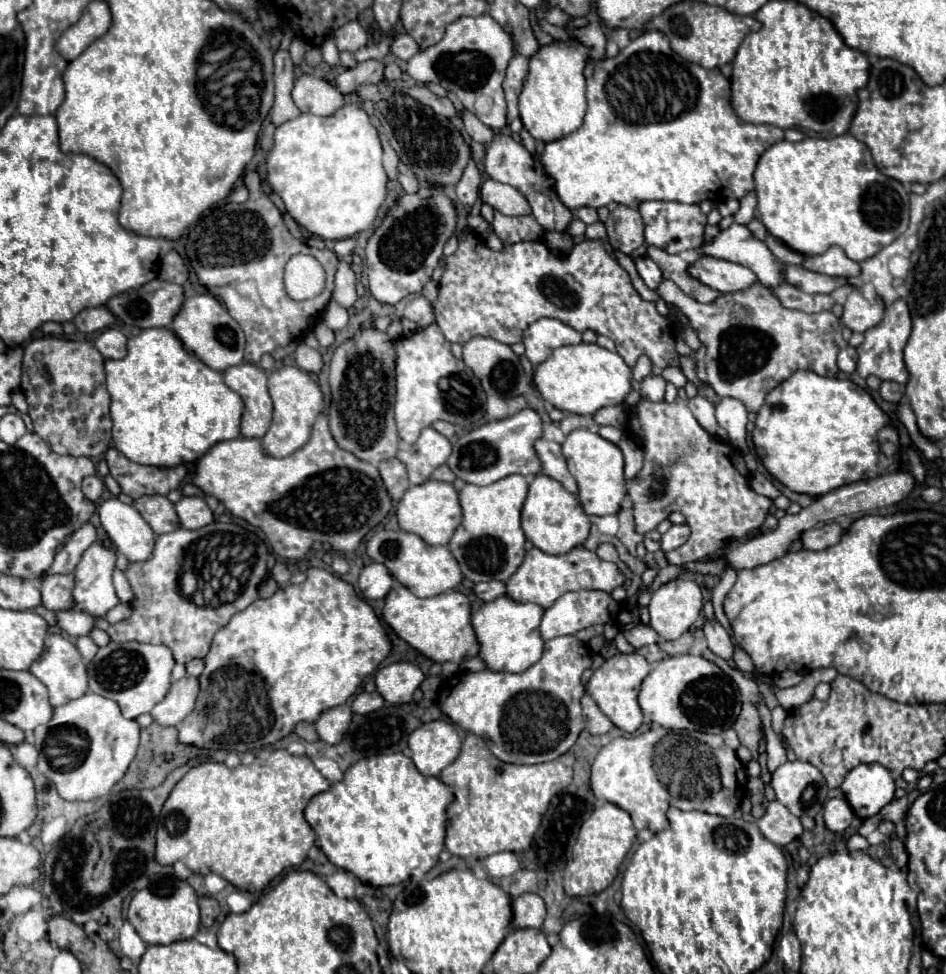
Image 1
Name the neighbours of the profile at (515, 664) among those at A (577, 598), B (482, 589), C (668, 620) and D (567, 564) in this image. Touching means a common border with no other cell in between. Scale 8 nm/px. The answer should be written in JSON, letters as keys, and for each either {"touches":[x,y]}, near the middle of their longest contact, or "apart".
{"A":{"touches":[539,626]},"B":{"touches":[492,599]},"C":"apart","D":{"touches":[524,602]}}

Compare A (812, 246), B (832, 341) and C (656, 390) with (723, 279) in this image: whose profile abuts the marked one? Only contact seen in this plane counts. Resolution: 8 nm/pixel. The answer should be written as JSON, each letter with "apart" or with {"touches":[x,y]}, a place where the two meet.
{"A":"apart","B":{"touches":[740,289]},"C":"apart"}

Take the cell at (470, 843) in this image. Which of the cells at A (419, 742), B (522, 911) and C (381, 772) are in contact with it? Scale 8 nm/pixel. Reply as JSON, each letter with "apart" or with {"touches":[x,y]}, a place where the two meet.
{"A":{"touches":[454,759]},"B":"apart","C":{"touches":[448,807]}}

